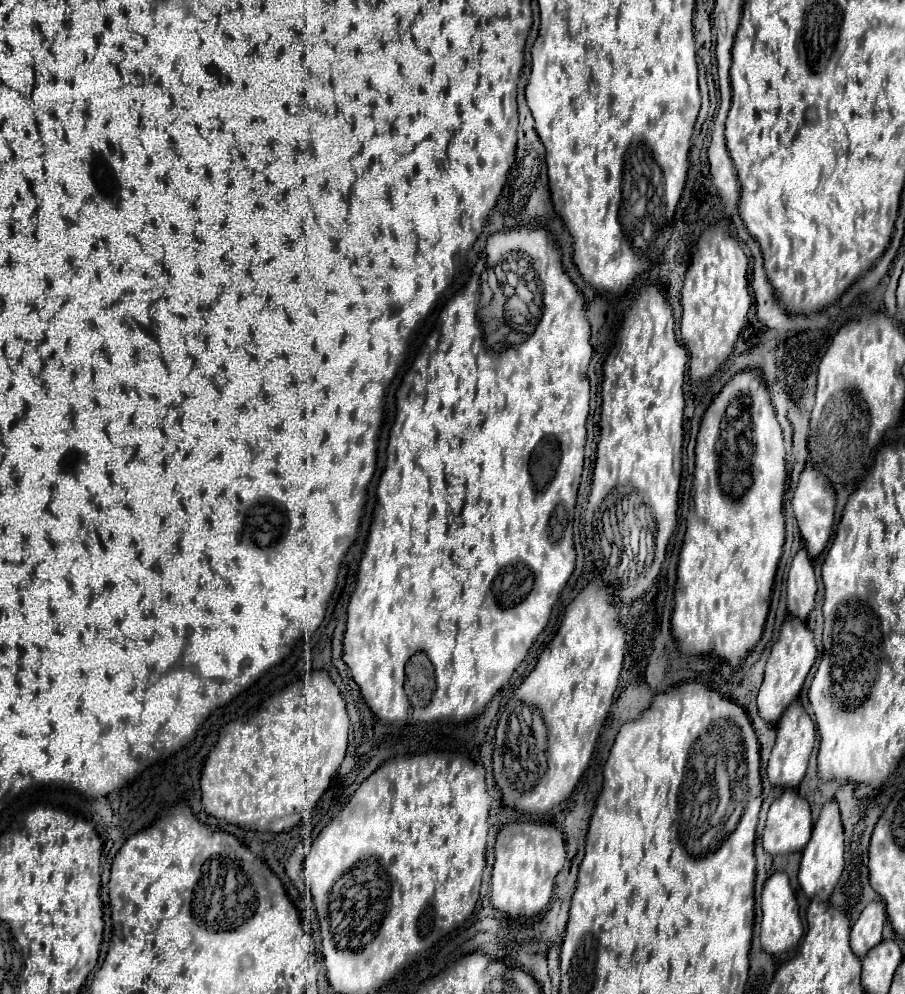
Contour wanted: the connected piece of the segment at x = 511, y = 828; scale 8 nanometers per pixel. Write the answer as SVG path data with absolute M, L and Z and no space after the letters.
M512 822L506 824L496 838L496 860L492 870L492 906L512 918L532 918L540 914L552 898L554 878L566 860L564 836L552 824Z

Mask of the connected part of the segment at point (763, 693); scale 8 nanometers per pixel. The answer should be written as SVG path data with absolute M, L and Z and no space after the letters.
M788 616L780 630L780 638L772 646L772 652L768 656L764 682L758 692L758 710L768 724L776 724L776 720L784 714L784 708L788 708L788 704L792 704L798 698L814 660L816 660L816 646L812 632L800 618Z

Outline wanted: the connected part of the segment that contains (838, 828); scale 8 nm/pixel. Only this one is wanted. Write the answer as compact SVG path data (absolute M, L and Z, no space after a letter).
M832 800L832 802L824 804L820 818L814 824L812 838L802 852L798 880L808 898L818 898L820 902L828 902L842 876L842 870L844 870L844 828L842 828L838 804Z

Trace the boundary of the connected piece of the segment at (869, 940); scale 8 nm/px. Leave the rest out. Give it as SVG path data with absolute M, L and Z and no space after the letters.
M872 902L862 910L860 918L856 920L850 932L850 946L856 956L862 958L870 948L880 944L884 922L886 922L884 902Z

